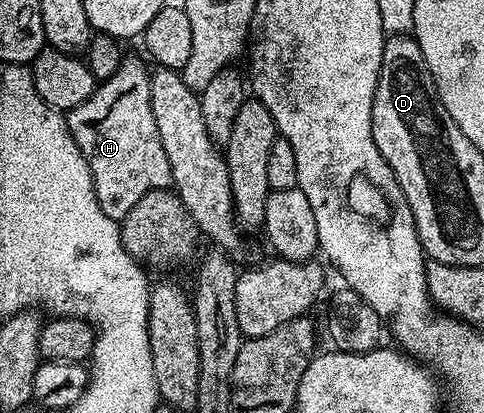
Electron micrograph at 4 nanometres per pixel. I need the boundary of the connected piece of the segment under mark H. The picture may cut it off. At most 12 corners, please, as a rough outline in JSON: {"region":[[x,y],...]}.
{"region":[[146,61],[67,113],[103,214],[172,185]]}

